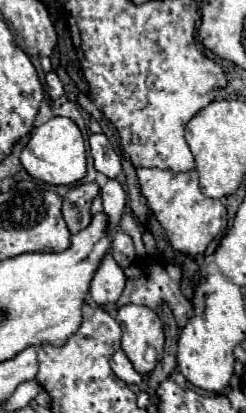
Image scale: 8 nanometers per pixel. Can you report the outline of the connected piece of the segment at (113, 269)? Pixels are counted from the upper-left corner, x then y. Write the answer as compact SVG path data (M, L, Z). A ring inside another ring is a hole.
M107 252L103 256L103 260L99 262L97 272L93 274L89 294L91 294L91 298L99 306L103 306L103 304L115 304L115 300L119 300L123 288L125 288L123 268L115 262L115 258L111 256L111 252Z

